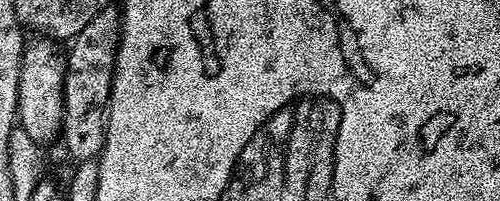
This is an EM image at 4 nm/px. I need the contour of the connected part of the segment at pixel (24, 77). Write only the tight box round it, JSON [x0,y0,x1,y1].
[17,41,65,146]

